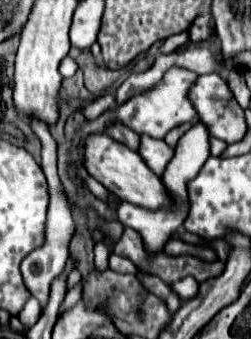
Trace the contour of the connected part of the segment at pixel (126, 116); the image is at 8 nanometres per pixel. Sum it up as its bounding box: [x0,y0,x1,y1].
[79,66,199,144]

